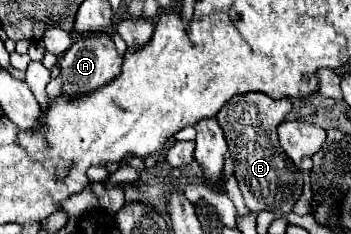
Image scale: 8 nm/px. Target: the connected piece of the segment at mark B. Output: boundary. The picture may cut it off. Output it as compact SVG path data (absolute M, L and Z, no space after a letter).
M246 92L234 96L216 116L226 134L228 150L234 160L234 176L252 212L260 210L290 212L294 202L302 194L302 176L298 172L298 166L292 160L288 160L284 150L280 150L276 136L276 128L290 112L290 108L292 108L290 98L276 100L262 92Z

